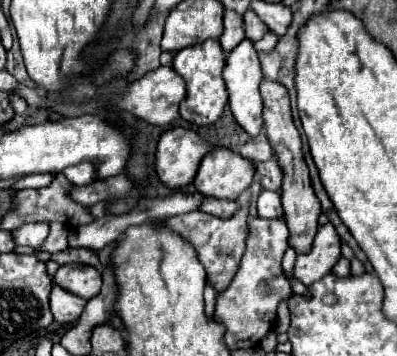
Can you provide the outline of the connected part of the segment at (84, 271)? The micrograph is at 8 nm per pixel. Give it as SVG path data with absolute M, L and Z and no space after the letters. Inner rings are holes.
M82 263L62 265L54 275L54 283L78 297L92 299L94 295L100 293L102 275L98 273L98 269L90 265L82 265Z

